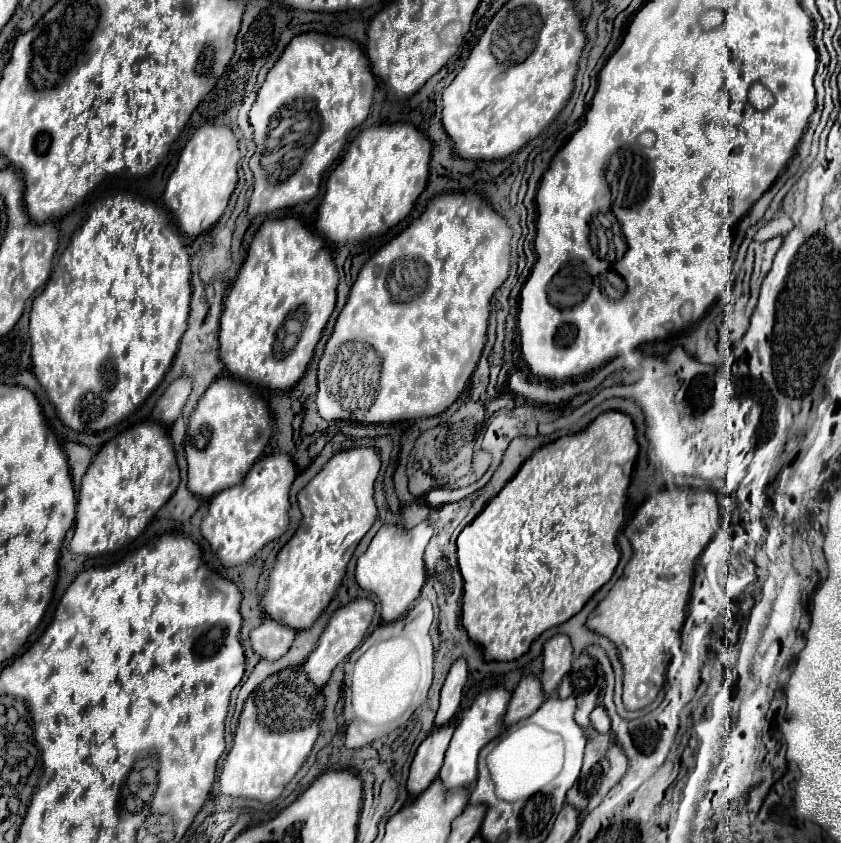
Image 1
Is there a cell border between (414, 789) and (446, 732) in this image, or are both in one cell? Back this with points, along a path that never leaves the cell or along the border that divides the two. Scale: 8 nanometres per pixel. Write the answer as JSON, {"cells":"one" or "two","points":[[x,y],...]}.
{"cells":"one","points":[[430,763]]}

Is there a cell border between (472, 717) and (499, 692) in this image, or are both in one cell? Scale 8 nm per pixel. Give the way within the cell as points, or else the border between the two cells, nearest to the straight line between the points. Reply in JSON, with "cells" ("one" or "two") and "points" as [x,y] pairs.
{"cells":"one","points":[[474,719],[485,723]]}

